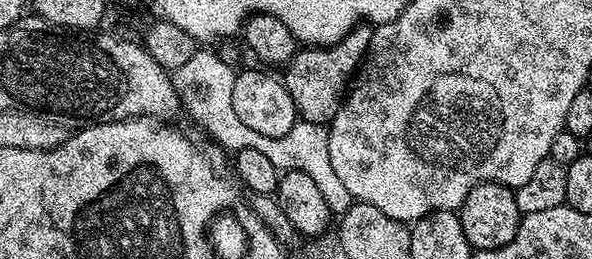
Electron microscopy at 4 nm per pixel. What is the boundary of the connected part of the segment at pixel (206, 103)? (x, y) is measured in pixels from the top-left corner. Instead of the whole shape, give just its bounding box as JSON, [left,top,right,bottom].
[169,48,356,216]

